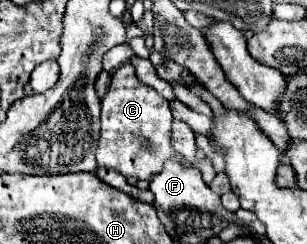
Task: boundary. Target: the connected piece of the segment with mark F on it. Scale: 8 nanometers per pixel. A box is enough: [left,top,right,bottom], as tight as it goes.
[148,157,234,221]

